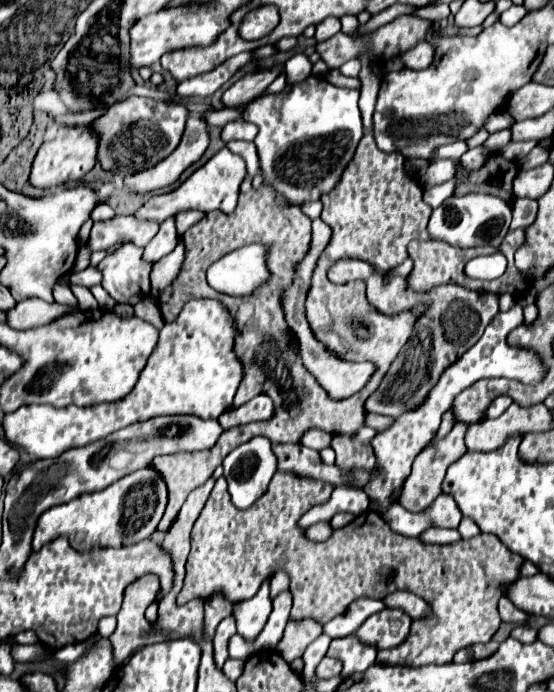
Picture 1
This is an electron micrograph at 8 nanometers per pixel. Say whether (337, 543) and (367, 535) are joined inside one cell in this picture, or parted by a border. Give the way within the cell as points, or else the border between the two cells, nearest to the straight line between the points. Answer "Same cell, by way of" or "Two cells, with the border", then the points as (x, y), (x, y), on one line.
Same cell, by way of (354, 546)

